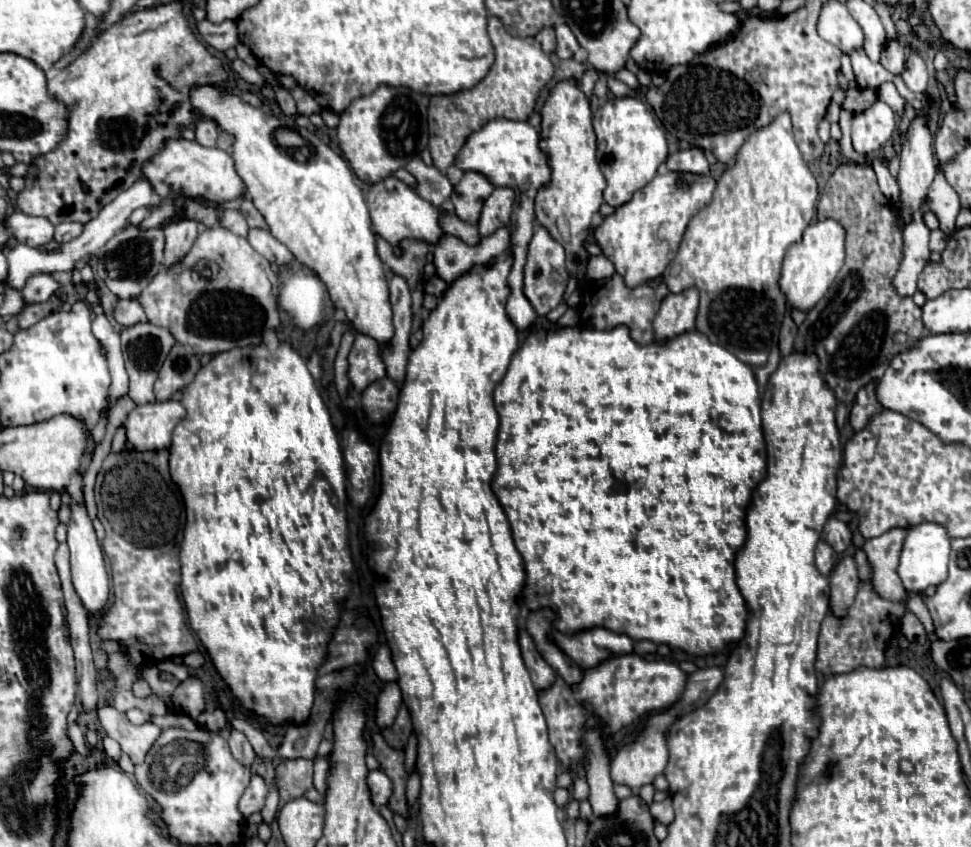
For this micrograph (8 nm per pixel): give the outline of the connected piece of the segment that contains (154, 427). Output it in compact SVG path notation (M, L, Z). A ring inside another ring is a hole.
M178 400L136 406L124 422L128 442L140 452L168 448L174 426L184 418L186 410Z

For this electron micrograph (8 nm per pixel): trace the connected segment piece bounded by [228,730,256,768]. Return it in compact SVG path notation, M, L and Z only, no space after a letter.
M232 730L230 732L230 736L228 736L228 744L230 744L230 750L232 750L232 756L240 762L240 764L244 764L244 766L252 766L252 762L254 762L254 758L256 758L256 754L254 754L254 750L252 750L252 746L250 746L250 742L246 740L246 736L242 734L242 732L236 732L236 730Z

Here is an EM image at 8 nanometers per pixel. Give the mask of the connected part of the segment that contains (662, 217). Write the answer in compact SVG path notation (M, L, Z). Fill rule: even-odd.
M672 170L658 172L650 184L640 188L630 202L620 206L596 228L596 240L604 256L614 262L616 272L624 278L628 288L646 284L666 270L678 252L690 218L710 204L714 188L716 180L712 176Z

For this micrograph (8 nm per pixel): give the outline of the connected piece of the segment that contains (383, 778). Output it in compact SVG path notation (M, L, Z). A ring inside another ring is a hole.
M372 770L368 772L368 788L370 788L370 796L372 796L372 804L376 808L384 806L388 802L388 798L392 796L392 782L388 780L388 776L380 770Z

